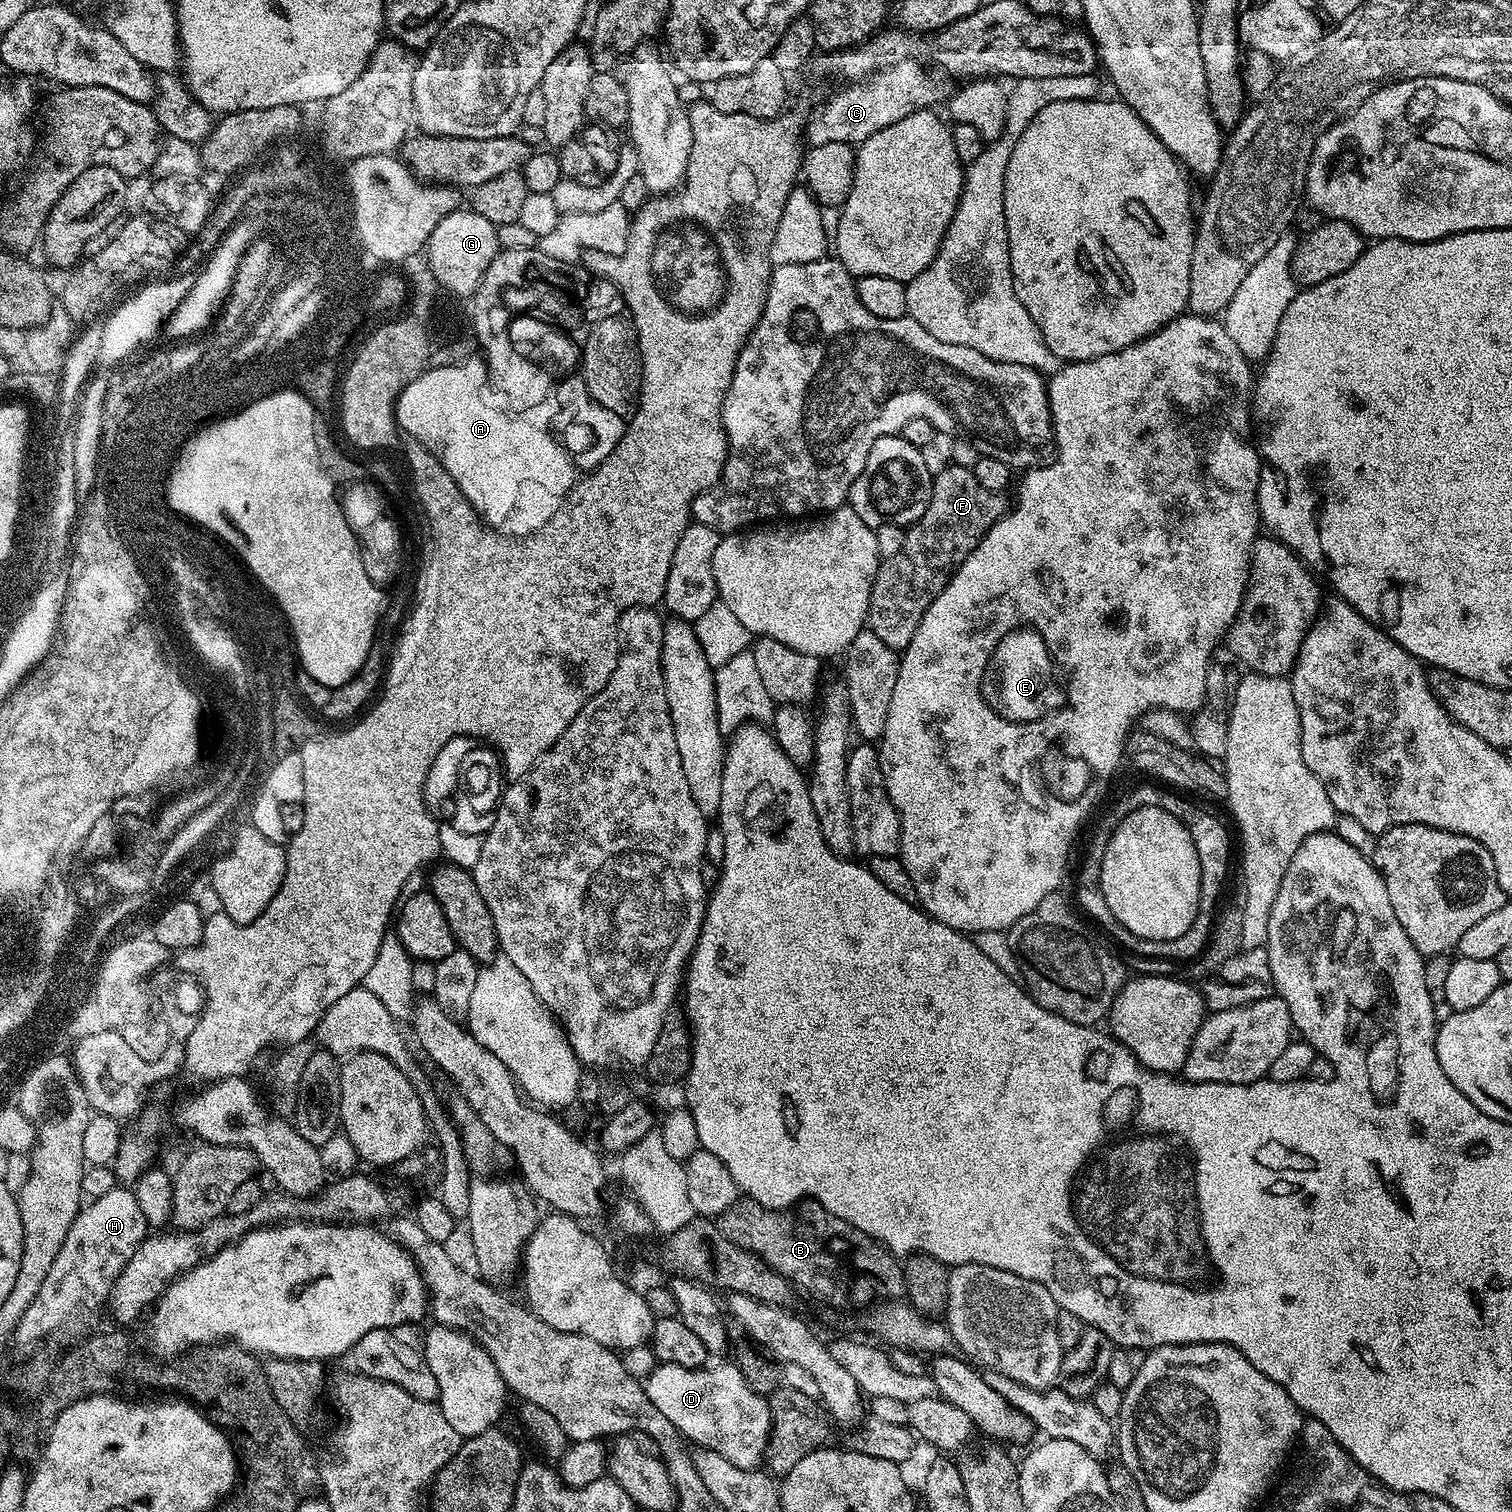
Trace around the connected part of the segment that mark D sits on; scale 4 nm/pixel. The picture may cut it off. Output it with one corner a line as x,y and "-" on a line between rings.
728,1362
718,1365
717,1368
712,1367
687,1368
677,1364
657,1363
653,1371
642,1380
646,1398
650,1398
650,1402
654,1402
654,1406
658,1406
658,1410
662,1410
662,1414
666,1414
670,1422
674,1422
674,1426
684,1435
686,1441
699,1448
709,1448
722,1454
722,1458
734,1462
734,1466
759,1469
765,1463
764,1451
772,1429
768,1401
748,1385
735,1363

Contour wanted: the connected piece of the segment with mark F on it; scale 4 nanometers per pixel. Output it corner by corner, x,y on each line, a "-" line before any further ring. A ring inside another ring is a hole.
947,466
932,481
932,497
926,514
904,533
902,550
894,558
881,560
870,590
867,631
878,634
886,646
897,650
908,647
922,614
942,594
950,578
978,542
1006,514
1004,500
992,488
980,484
970,468

